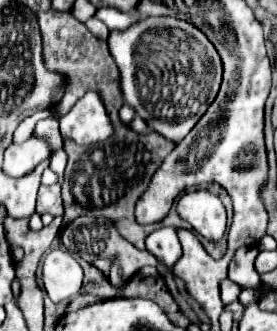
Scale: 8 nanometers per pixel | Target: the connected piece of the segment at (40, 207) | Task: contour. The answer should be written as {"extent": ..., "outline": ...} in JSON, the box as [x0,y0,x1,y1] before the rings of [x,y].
{"extent":[37,184,63,216],"outline":[[[61,184],[41,186],[37,196],[37,214],[61,216],[63,212],[59,212],[59,196],[61,196]]]}

